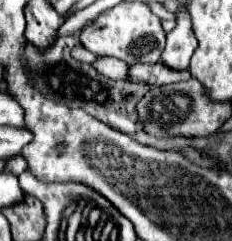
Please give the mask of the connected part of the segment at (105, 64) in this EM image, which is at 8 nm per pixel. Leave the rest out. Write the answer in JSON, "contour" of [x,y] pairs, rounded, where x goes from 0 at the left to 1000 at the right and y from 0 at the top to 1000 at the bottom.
{"contour":[[[418,237],[392,270],[418,286],[418,303],[461,311],[470,328],[539,328],[547,311],[547,261],[487,237]]]}

